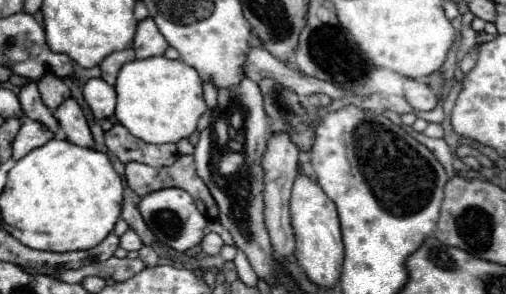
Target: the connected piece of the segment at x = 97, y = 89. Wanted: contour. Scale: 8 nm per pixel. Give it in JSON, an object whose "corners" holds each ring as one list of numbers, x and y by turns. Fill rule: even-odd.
{"corners":[[91,78,83,86,83,98,89,104,95,118,103,120,113,116,115,110,115,88,101,78]]}

